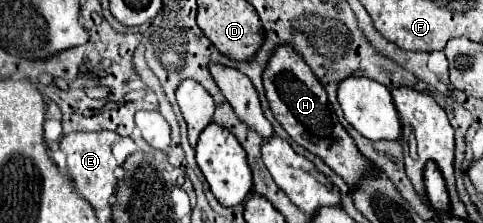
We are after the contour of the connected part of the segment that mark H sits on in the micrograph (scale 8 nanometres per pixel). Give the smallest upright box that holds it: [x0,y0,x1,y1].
[262,45,370,185]

